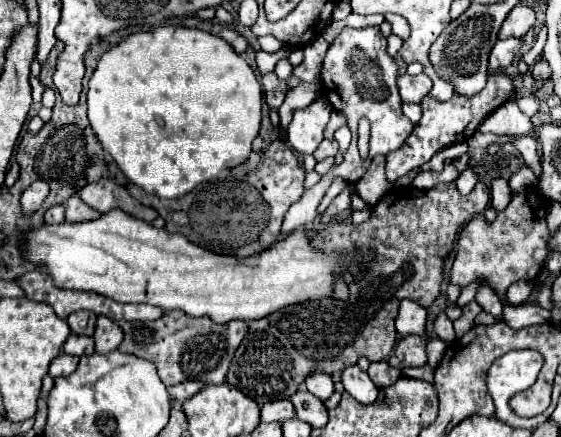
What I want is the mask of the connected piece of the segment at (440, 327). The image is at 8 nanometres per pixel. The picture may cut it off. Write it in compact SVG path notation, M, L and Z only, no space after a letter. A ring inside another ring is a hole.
M441 312L437 318L435 318L435 332L441 340L445 340L447 344L453 342L453 322L447 318L445 312Z

